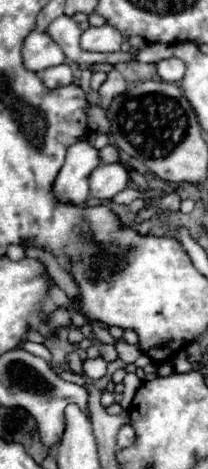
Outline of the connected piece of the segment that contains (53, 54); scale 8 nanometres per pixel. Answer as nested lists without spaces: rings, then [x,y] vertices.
[[[32,31],[22,47],[22,57],[26,61],[26,69],[40,73],[48,67],[60,65],[66,61],[60,45],[56,45],[56,41],[52,41],[52,37],[48,37],[48,33],[44,31]]]

